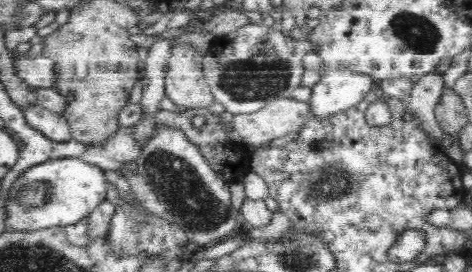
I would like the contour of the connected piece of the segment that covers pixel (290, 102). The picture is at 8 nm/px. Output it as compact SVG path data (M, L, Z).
M270 99L259 112L234 115L233 130L247 145L268 146L272 140L297 131L308 120L309 104L295 99Z

